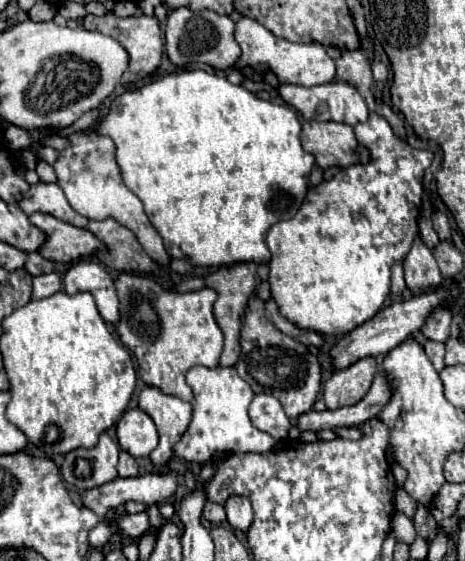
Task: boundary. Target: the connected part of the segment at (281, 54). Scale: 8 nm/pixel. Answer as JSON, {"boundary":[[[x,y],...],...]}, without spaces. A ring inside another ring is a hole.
{"boundary":[[[242,17],[236,23],[236,41],[242,49],[242,57],[236,63],[238,69],[250,67],[260,73],[272,71],[280,79],[280,83],[294,83],[304,87],[322,85],[334,81],[336,77],[336,63],[328,57],[322,43],[290,43],[286,39],[278,39],[268,29],[264,29],[264,25],[248,17]]]}

